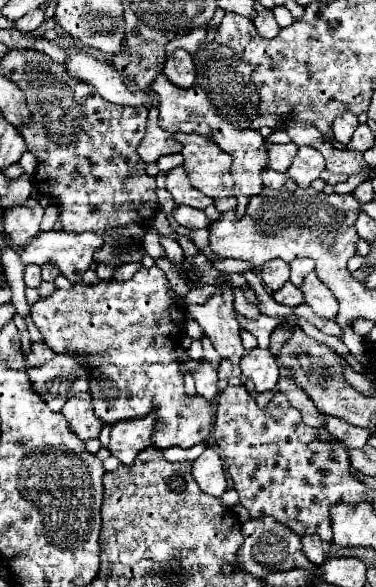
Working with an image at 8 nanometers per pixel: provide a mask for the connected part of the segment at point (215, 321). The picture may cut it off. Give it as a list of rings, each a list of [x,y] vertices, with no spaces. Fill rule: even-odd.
[[[216,280],[216,286],[220,286],[222,292],[212,294],[212,298],[208,298],[206,304],[192,304],[186,310],[192,314],[192,320],[196,320],[208,334],[220,358],[238,364],[244,356],[244,346],[240,338],[240,324],[236,320],[234,310],[234,286],[228,280]]]

